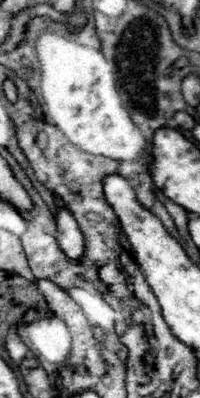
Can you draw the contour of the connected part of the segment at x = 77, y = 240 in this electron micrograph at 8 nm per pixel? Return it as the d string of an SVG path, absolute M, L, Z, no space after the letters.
M58 208L56 212L58 222L58 244L64 254L72 260L78 260L84 254L84 236L68 208Z

